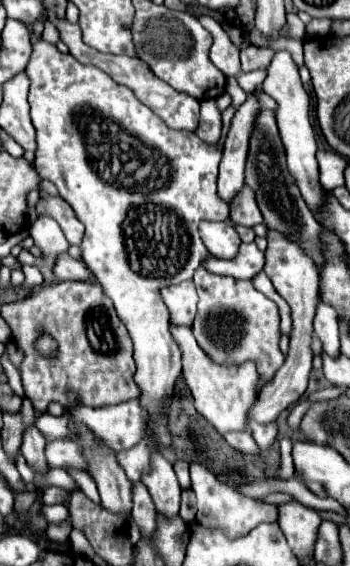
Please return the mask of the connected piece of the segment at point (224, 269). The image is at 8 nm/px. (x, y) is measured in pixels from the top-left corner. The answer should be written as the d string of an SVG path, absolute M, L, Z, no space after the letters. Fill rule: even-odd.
M256 243L240 245L240 251L234 259L216 259L210 257L204 267L216 275L230 275L234 279L252 279L256 273L264 269L266 253L258 249Z

